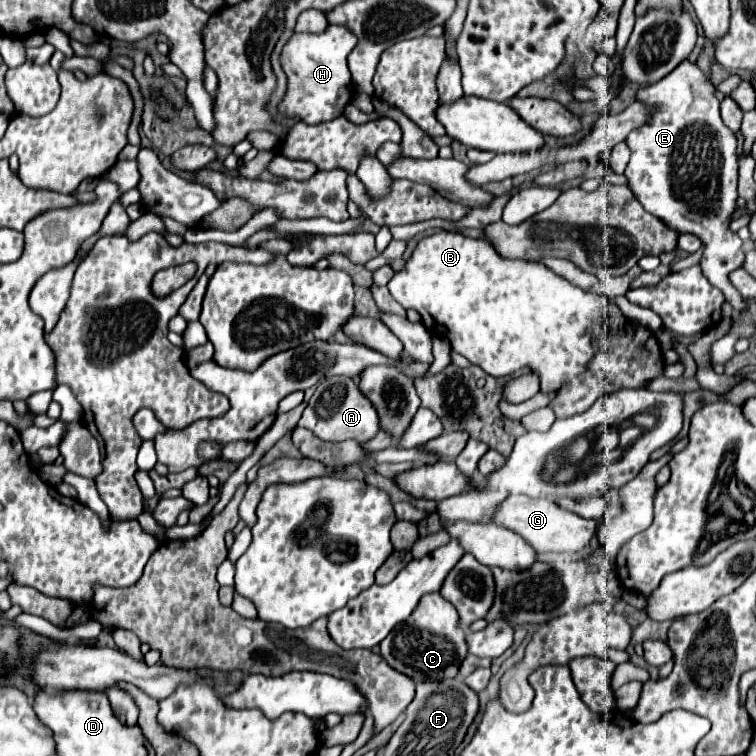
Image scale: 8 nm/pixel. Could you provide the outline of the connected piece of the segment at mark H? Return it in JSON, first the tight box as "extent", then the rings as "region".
{"extent":[280,25,356,123],"region":[[[330,25],[322,33],[294,33],[284,45],[280,63],[288,75],[288,95],[280,111],[296,115],[304,123],[324,123],[344,113],[346,103],[352,99],[352,79],[348,69],[348,53],[354,49],[356,37],[340,25]]]}

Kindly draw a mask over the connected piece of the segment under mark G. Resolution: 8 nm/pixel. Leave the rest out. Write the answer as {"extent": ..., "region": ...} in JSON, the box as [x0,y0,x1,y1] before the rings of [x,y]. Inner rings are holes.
{"extent":[494,495,600,553],"region":[[[526,495],[508,497],[496,511],[494,523],[500,523],[502,527],[522,535],[536,551],[544,553],[578,553],[590,545],[600,525],[596,519],[584,519],[576,513],[560,509],[550,499],[532,499]]]}

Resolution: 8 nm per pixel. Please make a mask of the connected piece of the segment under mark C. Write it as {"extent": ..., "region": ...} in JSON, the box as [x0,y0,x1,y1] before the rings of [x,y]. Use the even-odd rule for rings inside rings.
{"extent":[380,593,468,683],"region":[[[440,593],[424,595],[410,619],[394,627],[380,643],[380,655],[392,669],[408,675],[414,683],[444,681],[456,677],[460,663],[468,655],[466,631],[460,625],[456,607],[448,603]]]}

